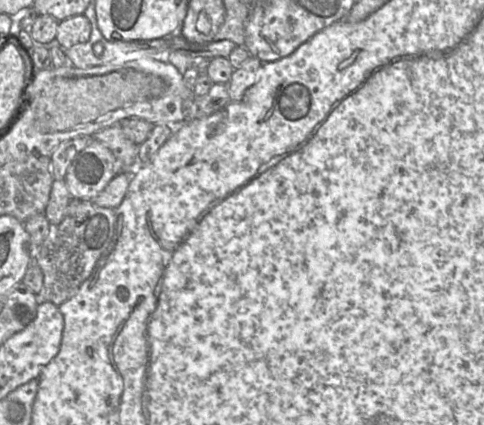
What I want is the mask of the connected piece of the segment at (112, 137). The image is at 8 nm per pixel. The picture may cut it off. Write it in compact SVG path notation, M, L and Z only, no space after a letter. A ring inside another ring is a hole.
M121 123L107 127L91 138L107 146L120 162L122 173L133 175L139 165L139 145L127 139L122 131Z

